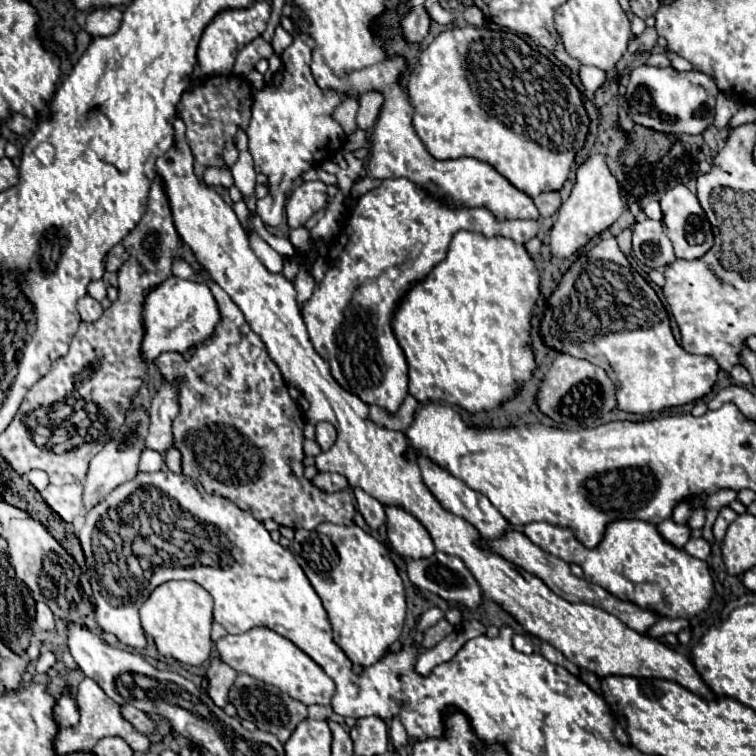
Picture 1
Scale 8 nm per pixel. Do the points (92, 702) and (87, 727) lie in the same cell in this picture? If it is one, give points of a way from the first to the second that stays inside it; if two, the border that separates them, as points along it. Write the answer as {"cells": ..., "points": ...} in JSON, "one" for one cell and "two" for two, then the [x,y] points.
{"cells":"one","points":[[86,715]]}

